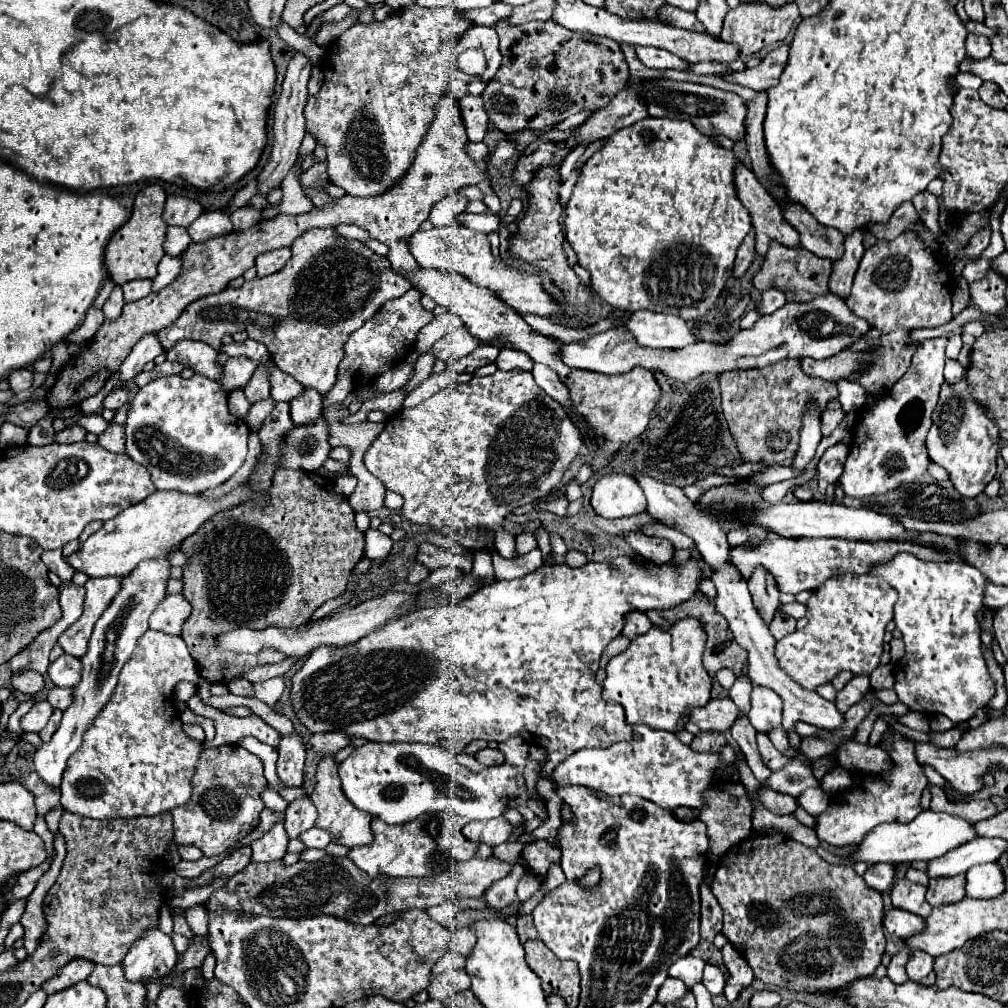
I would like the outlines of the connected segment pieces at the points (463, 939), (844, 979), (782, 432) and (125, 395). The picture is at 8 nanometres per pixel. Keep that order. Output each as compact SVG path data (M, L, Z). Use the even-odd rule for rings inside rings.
M455 929L455 931L451 933L449 949L455 949L455 951L459 951L459 953L463 953L463 955L469 955L469 951L471 951L473 945L475 945L475 935L473 935L473 931L469 931L469 929Z
M753 833L751 837L739 841L731 851L727 851L727 859L719 859L719 869L715 873L715 881L711 883L713 895L719 899L723 907L723 935L735 945L739 953L747 959L751 965L755 979L785 987L791 991L803 991L803 993L815 993L815 991L833 991L841 989L853 979L869 977L875 973L875 969L881 965L881 955L885 953L885 931L883 931L883 895L871 887L865 885L865 881L855 873L851 865L831 865L825 859L821 859L811 847L793 841L781 833L777 835L765 835L765 833Z
M783 359L763 369L725 371L719 379L723 397L723 415L735 439L743 463L763 463L765 469L791 459L799 447L799 427L805 403L813 397L825 409L835 399L837 385L807 377L801 371L799 359Z
M117 387L117 389L113 389L113 391L105 397L103 407L107 407L107 409L119 409L119 407L125 405L127 401L129 401L129 389L127 389L127 387Z

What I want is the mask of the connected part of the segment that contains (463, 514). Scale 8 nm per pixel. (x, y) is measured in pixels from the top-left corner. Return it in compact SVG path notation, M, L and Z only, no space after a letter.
M497 369L493 375L487 375L487 377L473 377L471 381L467 383L451 383L449 387L445 387L443 391L431 395L429 399L425 399L423 403L419 403L419 407L411 407L411 409L403 409L399 413L393 413L387 417L385 421L385 429L377 435L377 439L373 441L373 445L367 449L363 461L365 461L365 467L371 475L375 475L387 491L395 491L399 493L405 503L403 503L403 515L411 521L411 523L417 523L417 525L427 525L427 527L433 527L433 529L453 529L453 531L459 531L459 529L471 529L471 527L491 527L495 529L495 545L497 545L497 553L505 559L511 559L513 557L513 551L515 551L515 543L513 543L513 535L507 533L503 529L503 517L511 511L515 511L517 507L523 507L539 497L547 497L563 479L563 473L565 469L569 467L569 463L577 457L579 453L579 447L581 447L581 439L579 439L579 431L577 427L573 425L573 421L569 419L569 415L563 411L563 407L551 399L549 395L545 395L545 391L539 391L539 385L535 383L533 375L529 371L521 371L521 369L513 369L513 371L501 371Z

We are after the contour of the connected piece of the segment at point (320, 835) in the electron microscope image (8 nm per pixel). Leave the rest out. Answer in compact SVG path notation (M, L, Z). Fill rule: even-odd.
M311 827L311 831L303 831L303 835L299 835L299 841L305 843L305 847L317 847L317 849L325 849L331 843L331 837L327 831Z

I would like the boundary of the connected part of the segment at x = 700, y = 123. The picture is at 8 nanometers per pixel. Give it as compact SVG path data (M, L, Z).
M663 79L663 83L651 83L645 87L645 101L651 117L669 117L669 119L685 119L691 121L703 135L725 135L733 141L745 139L745 119L747 119L747 103L731 91L715 89L699 83L679 83L671 79Z

